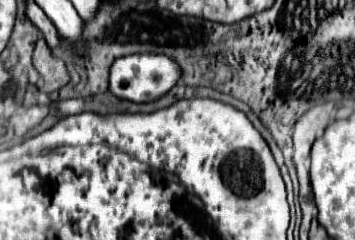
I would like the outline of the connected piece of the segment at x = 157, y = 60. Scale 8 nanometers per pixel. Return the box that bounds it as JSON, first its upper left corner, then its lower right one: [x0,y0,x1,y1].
[108,54,180,102]

